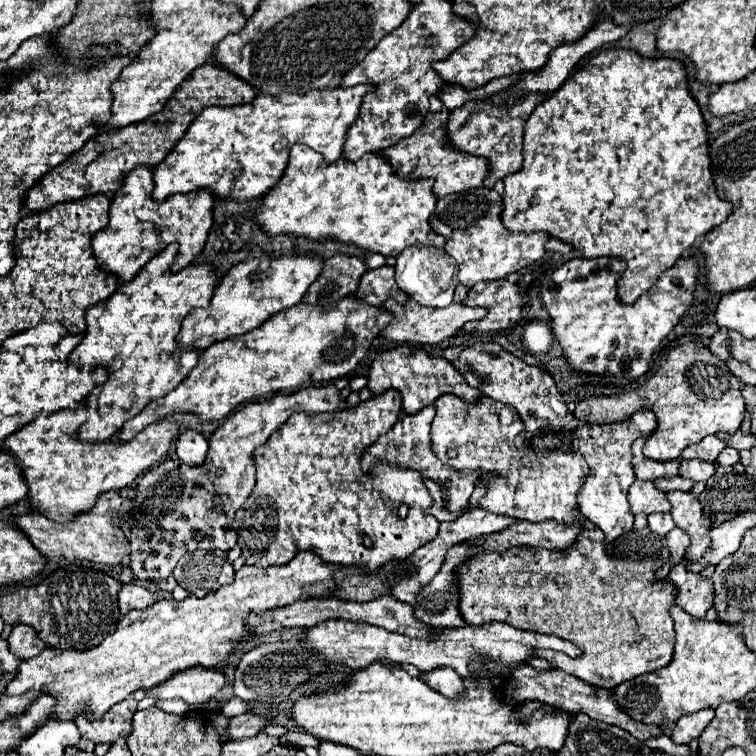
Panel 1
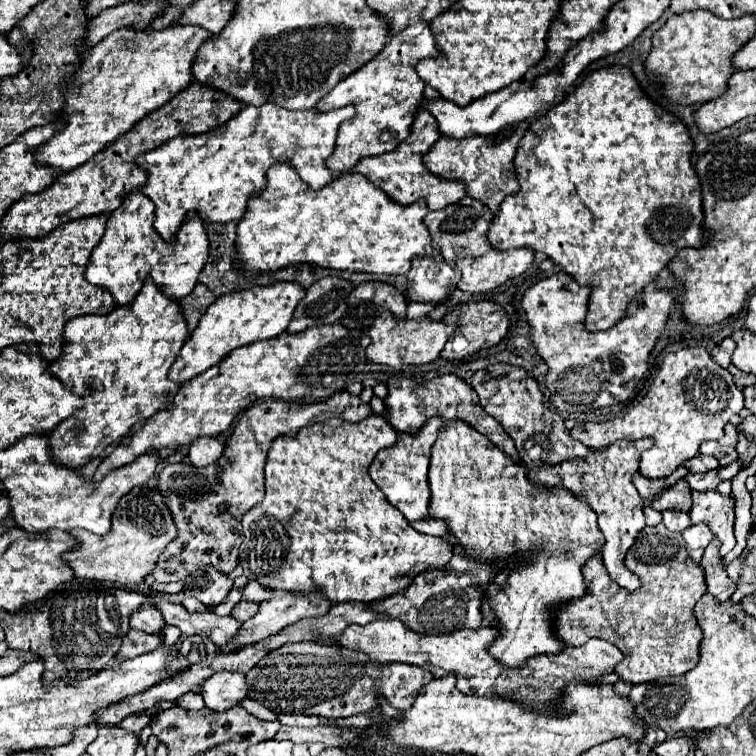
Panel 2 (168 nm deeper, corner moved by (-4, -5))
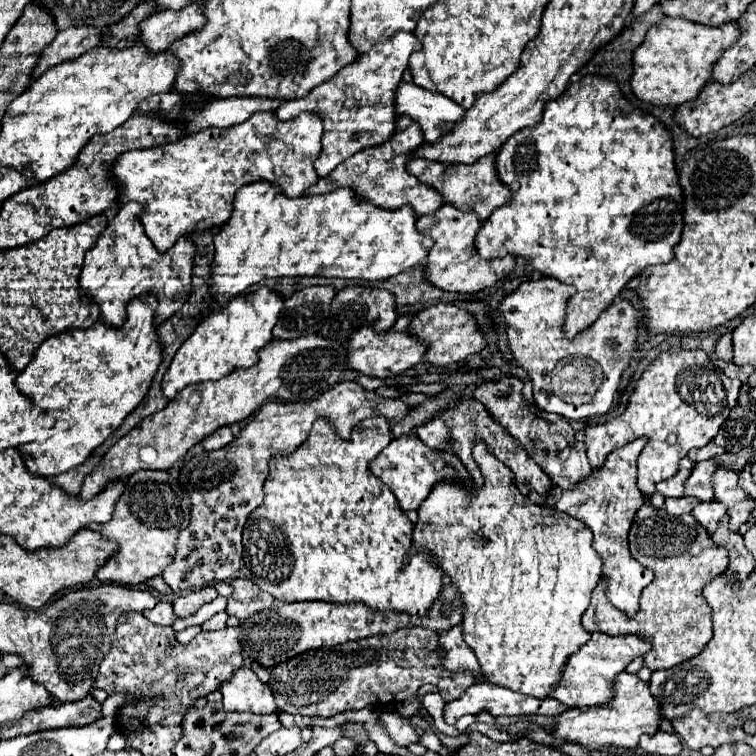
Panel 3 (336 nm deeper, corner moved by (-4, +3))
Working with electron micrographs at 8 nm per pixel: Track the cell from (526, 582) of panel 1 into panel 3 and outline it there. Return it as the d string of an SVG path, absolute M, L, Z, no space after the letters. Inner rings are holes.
M645 503L637 511L631 527L631 555L655 573L653 583L649 583L641 593L639 611L629 617L615 609L607 601L607 583L601 579L593 589L587 611L583 613L583 629L589 633L601 631L607 635L637 635L651 643L651 651L643 655L643 661L645 667L653 671L675 667L699 655L713 637L711 609L701 591L709 581L721 575L723 569L727 569L727 551L715 547L707 531L691 515L671 517L663 509L653 509Z

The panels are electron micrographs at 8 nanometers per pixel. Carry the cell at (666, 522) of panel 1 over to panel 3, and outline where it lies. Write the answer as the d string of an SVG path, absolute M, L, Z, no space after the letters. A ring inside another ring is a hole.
M679 497L679 499L665 499L665 511L669 515L685 515L691 513L691 509L697 505L693 497Z

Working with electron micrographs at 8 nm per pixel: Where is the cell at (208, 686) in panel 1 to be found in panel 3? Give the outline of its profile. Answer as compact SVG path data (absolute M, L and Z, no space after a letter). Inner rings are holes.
M241 667L231 675L231 681L223 681L219 687L223 695L223 707L227 711L251 711L251 713L273 713L275 701L271 689L257 679L249 667Z

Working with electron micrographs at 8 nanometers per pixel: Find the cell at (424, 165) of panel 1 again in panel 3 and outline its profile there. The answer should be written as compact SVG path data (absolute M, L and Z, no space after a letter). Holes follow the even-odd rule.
M399 115L399 125L391 141L351 155L347 161L335 167L327 177L319 179L317 185L313 185L313 189L309 189L307 193L329 193L331 189L337 189L337 187L351 187L363 199L375 205L381 205L383 209L399 209L403 205L411 205L417 211L417 215L435 213L435 209L443 205L443 197L433 187L419 183L417 177L413 177L407 171L407 159L421 145L423 145L423 131L419 123L415 123L409 115Z

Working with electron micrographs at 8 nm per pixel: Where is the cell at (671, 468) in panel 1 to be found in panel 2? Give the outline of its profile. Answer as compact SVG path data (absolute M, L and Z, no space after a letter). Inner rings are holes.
M681 465L673 475L665 477L665 479L647 479L647 477L641 477L639 473L633 477L633 483L641 495L643 501L647 501L647 497L655 497L655 493L661 493L663 489L669 489L671 485L675 485L679 479L683 479L689 471Z

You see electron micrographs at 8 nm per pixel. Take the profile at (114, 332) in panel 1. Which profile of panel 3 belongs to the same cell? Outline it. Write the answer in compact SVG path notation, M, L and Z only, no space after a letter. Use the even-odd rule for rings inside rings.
M145 293L127 305L127 319L121 327L111 327L99 319L93 327L67 329L65 333L43 341L31 365L19 373L19 389L23 389L23 393L27 393L27 397L31 397L39 409L57 409L61 411L61 417L49 429L41 429L35 441L19 445L23 461L31 473L53 477L79 467L93 453L93 449L99 447L109 433L113 433L147 397L153 377L163 361L163 345L155 327L157 305L157 299L151 293Z

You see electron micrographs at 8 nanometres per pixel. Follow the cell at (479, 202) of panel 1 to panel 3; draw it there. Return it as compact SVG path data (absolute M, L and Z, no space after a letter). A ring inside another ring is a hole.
M443 205L431 215L417 217L417 229L433 237L435 245L427 257L427 281L435 287L453 293L477 293L479 289L493 287L517 265L515 255L505 255L499 259L483 259L475 249L475 237L481 227L479 215L475 211L461 211L453 205Z

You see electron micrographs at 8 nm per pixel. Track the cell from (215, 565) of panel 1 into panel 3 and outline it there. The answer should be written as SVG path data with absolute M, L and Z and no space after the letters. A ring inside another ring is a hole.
M205 585L201 589L191 589L183 595L179 595L175 601L173 601L173 609L177 613L177 617L189 617L193 615L201 605L213 601L217 597L217 591L213 585Z

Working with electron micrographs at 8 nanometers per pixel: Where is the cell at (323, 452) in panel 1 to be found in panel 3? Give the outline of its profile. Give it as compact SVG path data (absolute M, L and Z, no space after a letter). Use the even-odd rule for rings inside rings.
M319 417L313 423L313 429L307 437L307 441L303 445L299 445L293 453L289 455L273 455L269 461L269 477L265 481L263 493L265 493L265 501L261 507L257 507L245 523L243 529L243 561L245 567L251 571L253 581L259 585L259 589L271 593L275 599L285 601L285 603L295 603L295 601L329 601L329 603L353 603L353 601L361 601L373 609L395 609L395 611L403 611L403 613L411 613L411 615L423 615L427 613L431 601L437 597L441 585L443 585L443 569L439 569L439 565L435 565L435 557L433 555L411 555L411 547L413 547L413 523L405 517L405 513L399 509L395 495L391 493L391 489L387 489L387 485L383 481L379 481L371 471L369 471L369 461L373 461L387 445L391 443L391 429L385 423L383 427L357 427L351 435L351 439L341 439L339 433L335 433L335 427L331 425L329 419Z

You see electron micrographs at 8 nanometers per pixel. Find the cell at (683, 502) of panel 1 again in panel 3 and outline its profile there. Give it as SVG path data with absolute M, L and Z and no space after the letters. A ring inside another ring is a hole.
M717 469L711 477L715 499L727 507L729 515L729 531L737 531L741 523L749 519L751 509L755 507L755 499L747 495L739 485L737 485L737 473Z

